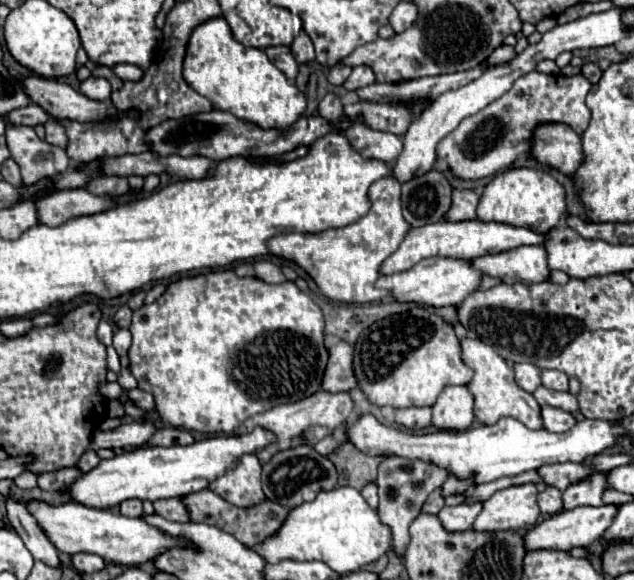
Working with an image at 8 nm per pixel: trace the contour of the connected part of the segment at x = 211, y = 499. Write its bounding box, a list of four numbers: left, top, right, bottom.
[184,490,290,548]

